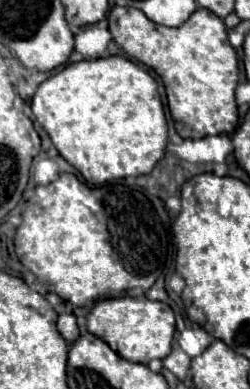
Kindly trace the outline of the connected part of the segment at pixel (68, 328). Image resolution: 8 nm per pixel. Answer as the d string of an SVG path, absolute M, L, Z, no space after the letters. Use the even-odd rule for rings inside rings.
M61 314L59 320L57 320L57 330L61 332L61 336L67 342L73 342L73 340L77 340L77 336L81 336L81 330L79 330L73 314Z

